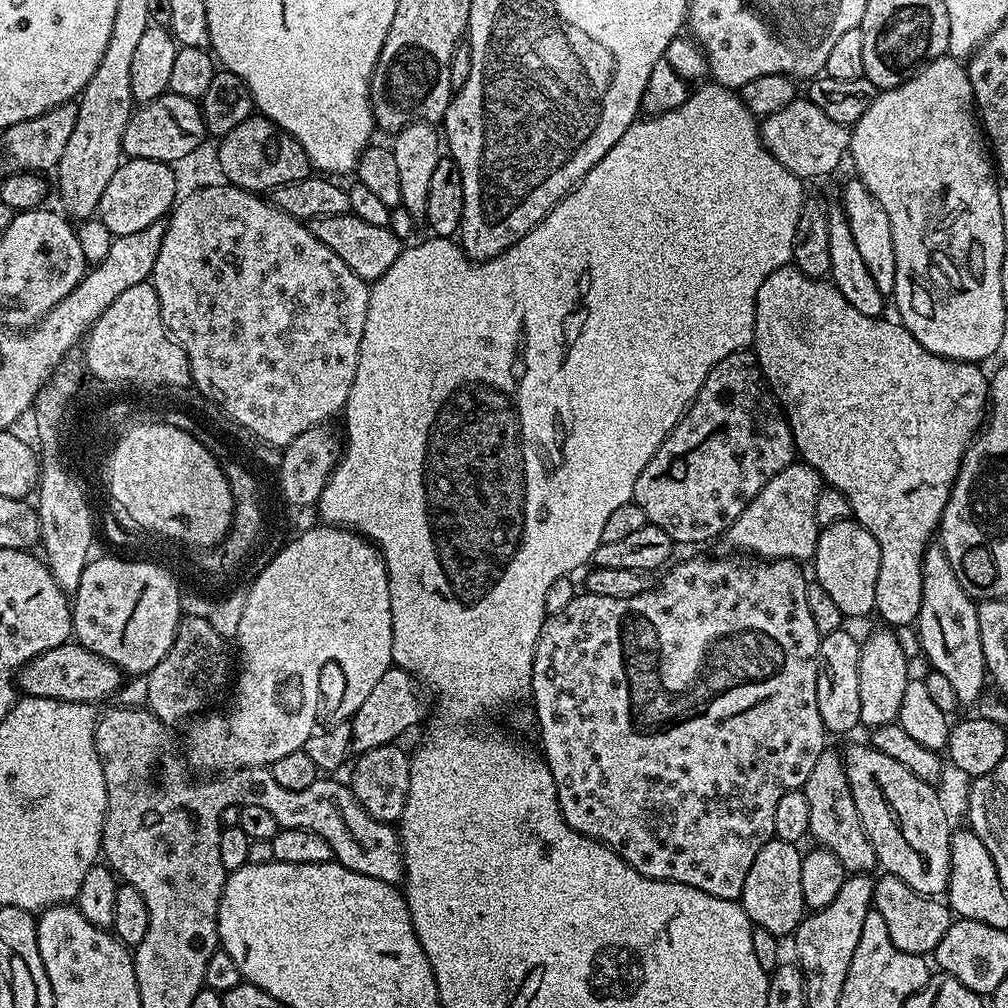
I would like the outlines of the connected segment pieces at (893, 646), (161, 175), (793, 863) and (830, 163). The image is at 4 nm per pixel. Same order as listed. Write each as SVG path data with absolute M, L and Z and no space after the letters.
M882 630L872 633L867 639L864 638L859 654L859 702L861 703L860 723L863 727L873 728L878 725L895 723L898 719L900 704L904 699L904 690L910 679L908 673L908 657L903 652L897 635L890 630Z
M125 159L120 169L106 185L106 194L102 194L98 219L110 230L113 236L138 234L146 226L159 223L171 213L177 203L176 176L173 165L154 162L153 160Z
M775 838L768 840L766 846L758 850L758 858L754 858L750 874L746 874L739 903L744 905L744 913L759 931L768 932L777 938L791 937L804 919L806 909L802 898L801 855L797 845Z
M798 96L794 102L760 124L760 139L764 148L801 180L824 176L836 169L851 147L851 131L845 124L828 118L807 97Z

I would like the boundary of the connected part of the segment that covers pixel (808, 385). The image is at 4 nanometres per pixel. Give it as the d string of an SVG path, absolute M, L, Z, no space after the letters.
M785 266L774 270L774 274L770 274L770 278L762 282L762 286L758 286L754 351L760 364L760 374L775 396L776 403L780 405L785 420L788 421L799 459L812 467L827 487L836 488L842 493L850 502L856 523L870 530L870 534L874 534L874 542L878 542L880 551L878 587L874 589L874 612L885 620L885 625L899 630L915 625L919 618L919 611L922 609L924 551L930 547L937 535L940 519L952 493L962 458L972 445L972 439L985 423L986 413L990 407L990 380L987 375L983 376L980 373L979 363L942 358L921 346L903 324L895 319L892 319L893 321L888 319L858 314L858 310L854 310L854 306L850 306L850 302L846 302L846 298L842 298L842 294L827 279L812 280L796 267Z

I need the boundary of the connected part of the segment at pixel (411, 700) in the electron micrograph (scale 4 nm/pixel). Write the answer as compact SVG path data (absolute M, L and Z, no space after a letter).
M388 668L381 680L370 690L369 697L362 702L354 716L351 717L351 753L360 755L377 749L378 746L397 741L398 735L410 726L416 725L424 716L424 704L416 692L415 679L401 668Z

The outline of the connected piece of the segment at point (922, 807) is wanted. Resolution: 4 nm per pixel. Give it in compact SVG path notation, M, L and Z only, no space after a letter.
M854 744L843 751L844 772L876 772L880 784L884 786L894 808L898 810L902 822L914 822L916 828L908 828L908 824L902 824L904 834L914 836L910 844L916 846L928 858L928 866L930 866L930 874L899 874L897 878L906 882L920 896L941 897L947 891L949 884L952 852L946 852L946 850L952 850L954 830L950 826L950 820L942 800L936 792L938 790L928 783L922 786L920 781L916 782L912 778L910 772L906 774L906 766L899 765L894 758L887 757L886 754L882 754L870 744L864 744Z

